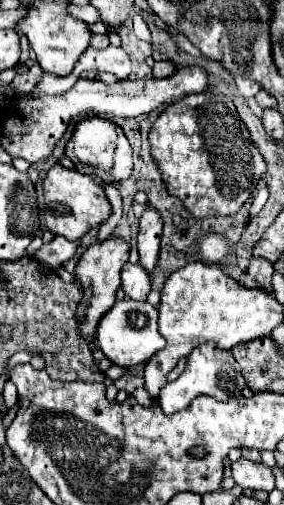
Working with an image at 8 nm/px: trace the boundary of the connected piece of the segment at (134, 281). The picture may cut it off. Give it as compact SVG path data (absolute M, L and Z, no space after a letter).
M128 262L122 268L122 290L132 300L146 300L152 290L150 276L142 266Z

